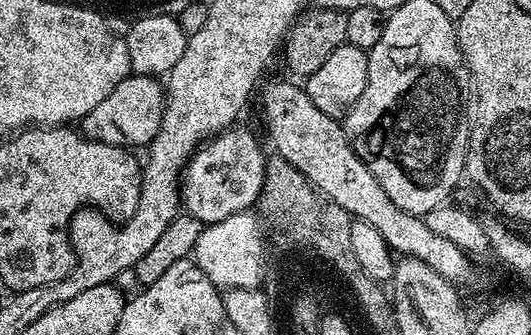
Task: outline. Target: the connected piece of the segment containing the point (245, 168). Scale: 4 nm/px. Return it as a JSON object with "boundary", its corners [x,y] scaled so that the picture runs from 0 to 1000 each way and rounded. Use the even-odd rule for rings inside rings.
{"boundary":[[[454,370],[392,415],[356,475],[337,540],[337,600],[375,663],[397,669],[461,636],[484,612],[495,561],[501,463],[490,424]]]}

